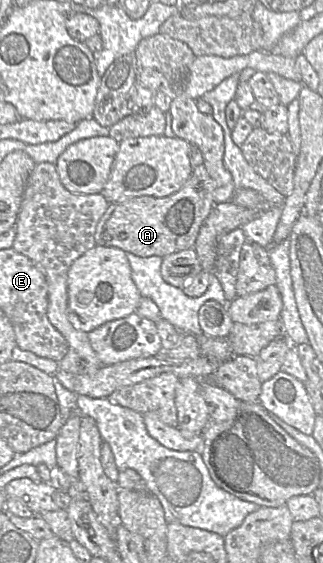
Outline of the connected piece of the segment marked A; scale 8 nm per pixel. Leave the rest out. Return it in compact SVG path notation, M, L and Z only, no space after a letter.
M201 164L192 170L177 192L167 197L143 195L109 203L97 223L95 244L119 248L140 257L164 257L194 248L199 229L214 205L214 181Z

